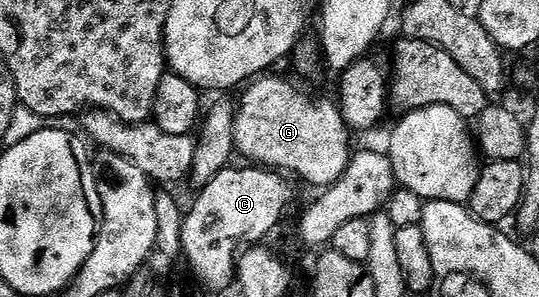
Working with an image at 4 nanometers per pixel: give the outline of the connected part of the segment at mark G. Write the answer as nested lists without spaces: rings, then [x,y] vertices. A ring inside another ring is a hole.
[[[271,76],[254,79],[242,91],[243,99],[237,102],[233,124],[236,151],[240,155],[243,153],[251,161],[248,163],[258,164],[276,172],[286,172],[288,175],[296,174],[311,186],[319,186],[318,188],[332,186],[334,182],[341,180],[353,153],[353,145],[351,146],[353,134],[343,118],[343,113],[332,99],[330,102],[327,98],[310,98],[301,87],[294,86],[287,78],[267,77]]]

